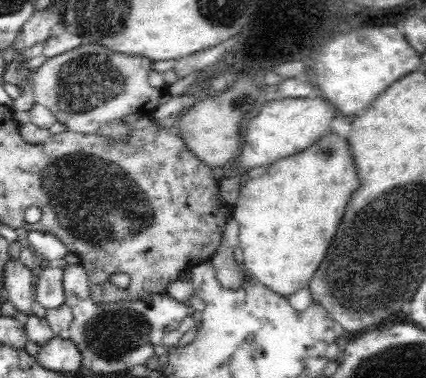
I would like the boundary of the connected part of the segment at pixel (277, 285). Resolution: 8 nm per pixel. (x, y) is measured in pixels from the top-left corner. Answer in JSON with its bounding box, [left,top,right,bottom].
[233,128,358,298]

